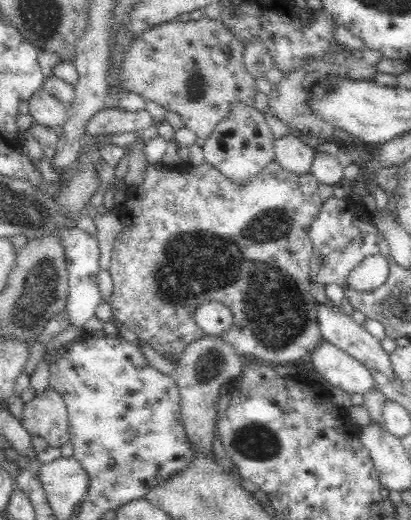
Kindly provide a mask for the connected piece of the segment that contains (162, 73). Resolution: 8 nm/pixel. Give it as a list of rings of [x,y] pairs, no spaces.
[[[203,16],[199,20],[187,22],[168,21],[143,30],[135,38],[129,52],[123,60],[123,90],[142,95],[162,108],[176,112],[181,116],[184,127],[189,128],[198,138],[206,138],[214,127],[228,114],[229,103],[240,100],[254,106],[257,90],[256,78],[244,66],[245,46],[232,34],[230,29],[218,19]]]

